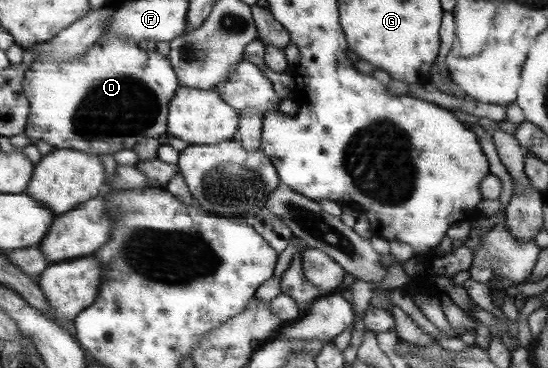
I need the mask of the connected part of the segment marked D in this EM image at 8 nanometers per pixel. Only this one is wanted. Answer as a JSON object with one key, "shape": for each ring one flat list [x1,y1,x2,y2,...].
{"shape":[[103,35,81,58,59,61,49,59,43,61,34,60,26,70,26,76,22,82,23,92,30,102,30,113,24,133,31,141,31,144,34,145,35,142,41,141,49,143,57,150,69,148,76,149,79,152,96,153,97,155,101,153,113,155,119,150,131,150,139,140,144,138,159,139,162,136,169,137,169,105,177,90,181,87,179,76,176,75,171,60,158,53,154,48,153,51,147,51,146,47,132,40,132,38,114,38,114,40,110,40,108,36]]}

